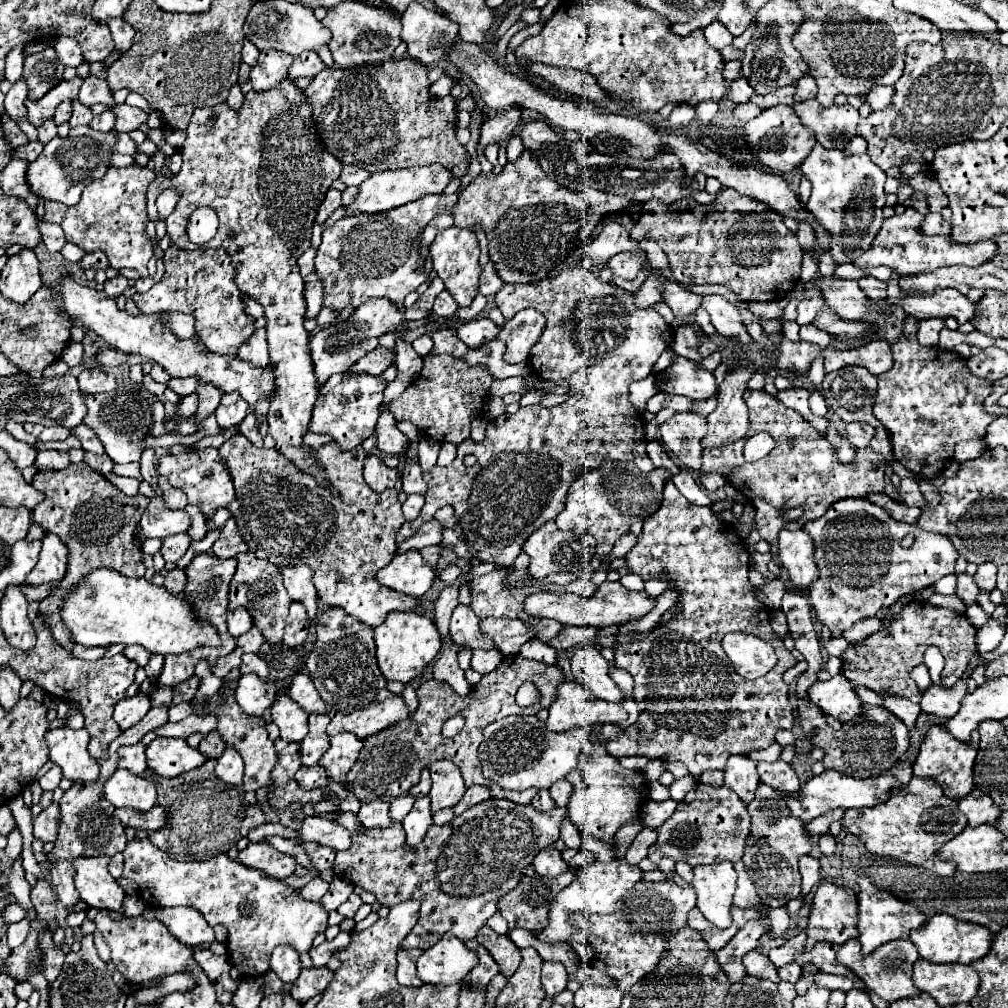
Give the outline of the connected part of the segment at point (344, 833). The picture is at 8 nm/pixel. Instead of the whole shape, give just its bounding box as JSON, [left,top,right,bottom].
[298,816,350,850]

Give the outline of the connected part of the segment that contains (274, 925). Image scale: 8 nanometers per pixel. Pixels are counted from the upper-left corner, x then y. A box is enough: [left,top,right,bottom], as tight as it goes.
[124,838,328,978]

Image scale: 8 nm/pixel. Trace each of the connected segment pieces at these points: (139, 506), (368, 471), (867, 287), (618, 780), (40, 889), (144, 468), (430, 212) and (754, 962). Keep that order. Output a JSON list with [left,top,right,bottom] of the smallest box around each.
[[32,464,148,586],[364,456,398,492],[858,276,886,302],[566,724,650,854],[30,878,56,906],[140,448,162,494],[316,194,458,312],[742,950,780,982]]

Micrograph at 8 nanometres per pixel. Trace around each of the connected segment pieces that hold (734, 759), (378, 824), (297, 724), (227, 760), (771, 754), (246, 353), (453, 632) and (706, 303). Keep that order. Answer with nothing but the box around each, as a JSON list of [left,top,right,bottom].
[[724,754,758,804],[358,800,392,828],[270,696,308,742],[216,746,244,784],[748,741,781,762],[238,328,270,368],[450,604,494,650],[702,296,750,344]]

